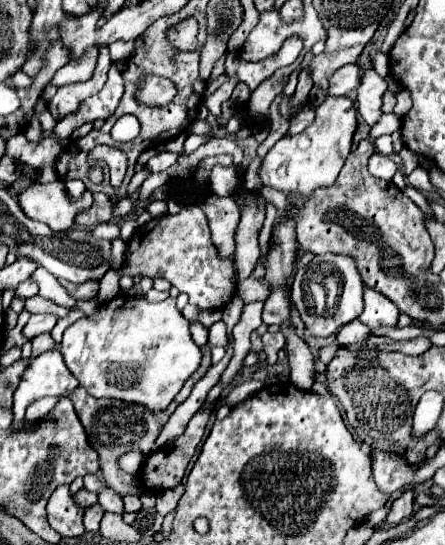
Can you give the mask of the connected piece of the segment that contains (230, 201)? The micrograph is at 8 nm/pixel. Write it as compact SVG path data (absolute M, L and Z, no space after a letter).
M212 193L200 207L210 221L211 239L218 245L220 256L230 256L235 252L234 229L240 221L240 209L234 197L218 197Z

